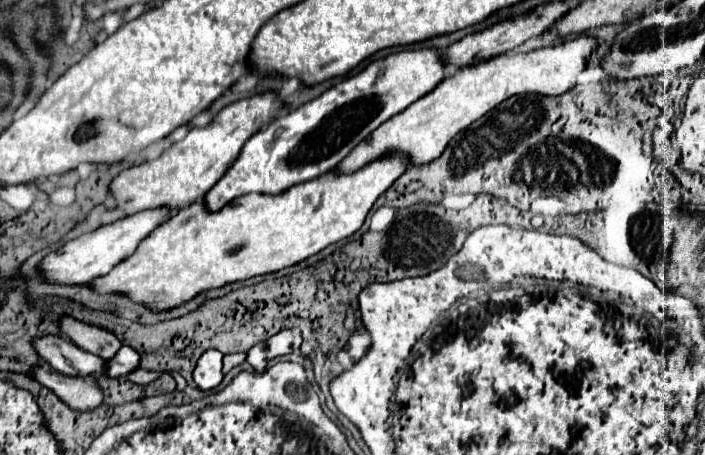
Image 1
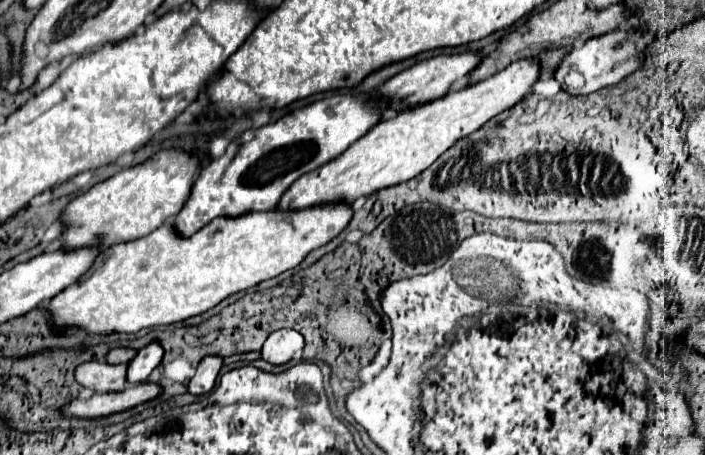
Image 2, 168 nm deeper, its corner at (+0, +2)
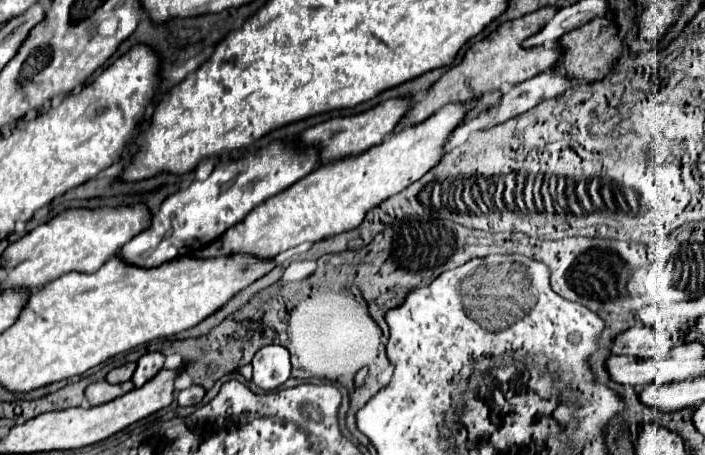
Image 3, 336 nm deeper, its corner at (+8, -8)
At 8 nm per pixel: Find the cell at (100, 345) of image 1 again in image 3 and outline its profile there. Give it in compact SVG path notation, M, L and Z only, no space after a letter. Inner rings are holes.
M128 362L128 364L122 364L122 366L116 366L112 368L108 374L106 374L106 380L110 384L118 384L118 382L126 382L132 378L134 374L134 368L136 368L136 362Z

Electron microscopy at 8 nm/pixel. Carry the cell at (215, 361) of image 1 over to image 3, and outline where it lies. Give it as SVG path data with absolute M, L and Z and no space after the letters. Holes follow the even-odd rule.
M192 384L190 388L186 388L186 390L180 392L180 396L178 396L178 404L180 404L180 406L194 406L194 404L200 404L202 398L204 398L204 394L206 394L204 386L200 386L200 384Z

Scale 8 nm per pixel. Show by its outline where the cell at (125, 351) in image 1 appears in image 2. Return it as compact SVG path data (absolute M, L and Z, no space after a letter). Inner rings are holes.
M148 344L146 348L138 350L136 358L128 364L128 382L130 384L140 384L146 382L146 378L152 374L156 366L162 362L162 346L160 344Z

